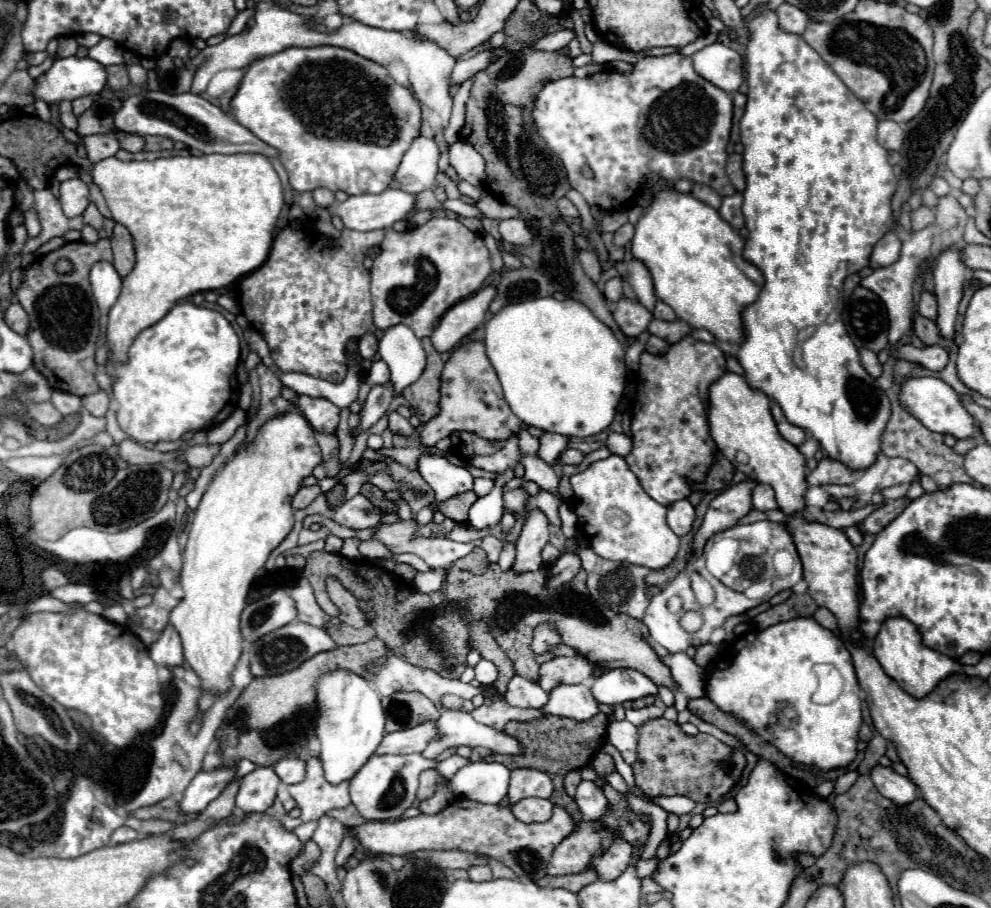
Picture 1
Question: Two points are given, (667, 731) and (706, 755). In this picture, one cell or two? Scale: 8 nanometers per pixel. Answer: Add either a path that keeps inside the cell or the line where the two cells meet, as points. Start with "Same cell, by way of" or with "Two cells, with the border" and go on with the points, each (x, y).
Same cell, by way of (686, 744)

